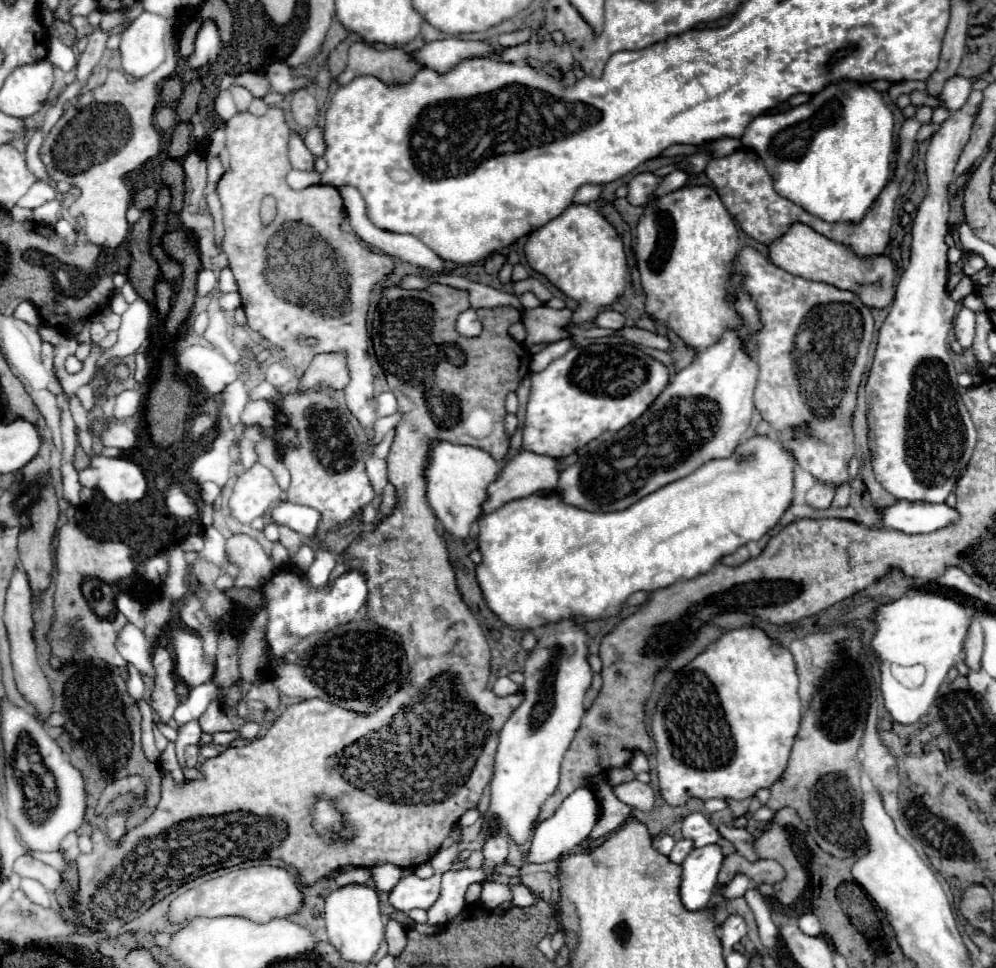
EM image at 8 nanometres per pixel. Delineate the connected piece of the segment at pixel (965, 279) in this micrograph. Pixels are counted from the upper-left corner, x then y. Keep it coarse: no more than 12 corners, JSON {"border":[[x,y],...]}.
{"border":[[962,276],[958,286],[950,292],[954,302],[962,302],[974,292],[970,276]]}

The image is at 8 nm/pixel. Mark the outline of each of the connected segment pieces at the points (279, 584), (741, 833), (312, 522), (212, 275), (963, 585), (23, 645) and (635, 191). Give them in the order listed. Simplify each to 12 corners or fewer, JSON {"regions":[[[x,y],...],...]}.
{"regions":[[[288,568],[264,586],[268,644],[350,622],[366,604],[360,572],[312,590]],[[720,824],[720,834],[730,840],[746,860],[758,860],[752,834],[746,828]],[[282,502],[272,518],[298,534],[312,536],[320,514],[310,506]],[[214,270],[198,274],[198,298],[212,294],[218,286]],[[950,568],[940,584],[976,598],[980,588],[962,568]],[[16,568],[6,630],[22,696],[46,718],[52,692],[36,662],[32,592]],[[636,174],[626,200],[644,206],[662,182],[656,174]]]}

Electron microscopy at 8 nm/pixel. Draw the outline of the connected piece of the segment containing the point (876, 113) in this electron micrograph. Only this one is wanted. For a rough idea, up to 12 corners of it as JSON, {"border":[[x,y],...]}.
{"border":[[850,80],[740,138],[774,190],[860,222],[890,178],[894,122]]}

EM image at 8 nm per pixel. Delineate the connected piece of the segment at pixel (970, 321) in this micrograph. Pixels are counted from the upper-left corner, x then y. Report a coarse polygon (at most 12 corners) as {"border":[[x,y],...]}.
{"border":[[962,308],[954,322],[956,340],[970,348],[974,340],[974,312]]}

